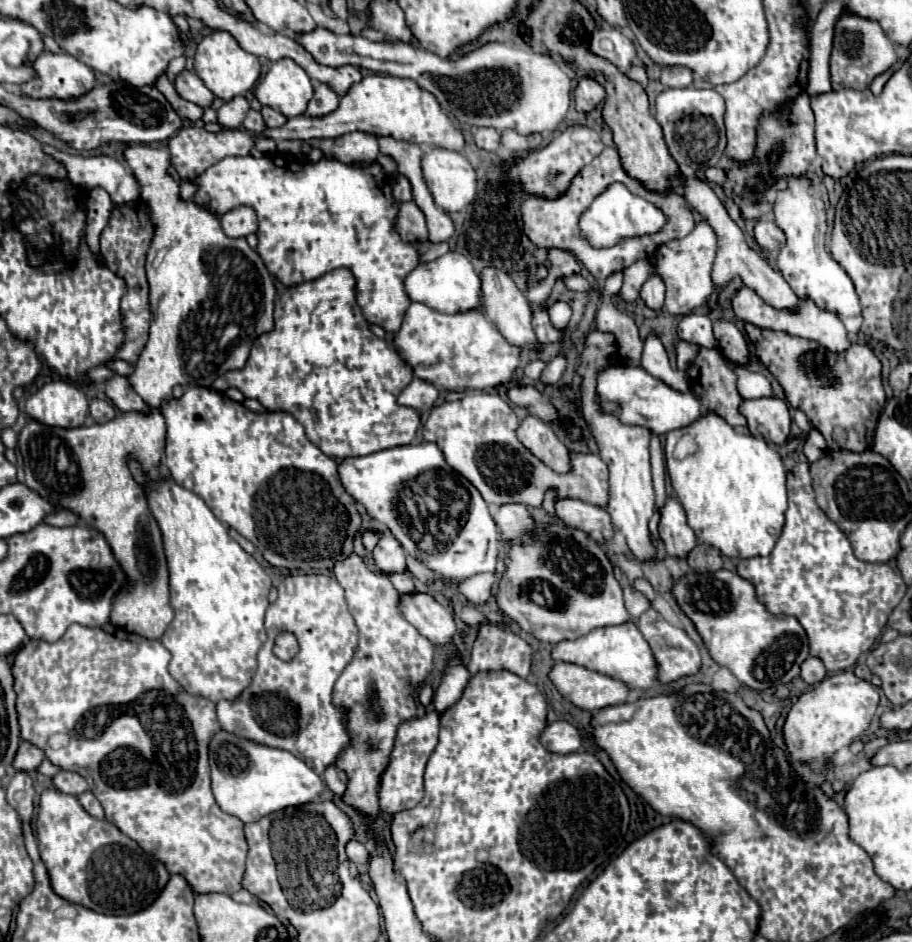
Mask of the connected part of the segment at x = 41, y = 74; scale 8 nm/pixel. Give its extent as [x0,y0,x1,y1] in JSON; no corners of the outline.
[22,52,96,100]

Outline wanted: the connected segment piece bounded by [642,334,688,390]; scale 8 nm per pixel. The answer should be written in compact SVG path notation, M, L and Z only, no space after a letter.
M648 334L644 338L642 350L642 368L654 378L674 386L674 390L688 390L688 376L682 370L674 370L668 362L668 354L656 334Z

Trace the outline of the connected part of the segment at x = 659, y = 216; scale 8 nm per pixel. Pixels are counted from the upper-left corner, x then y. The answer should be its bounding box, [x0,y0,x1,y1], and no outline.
[578,182,668,248]

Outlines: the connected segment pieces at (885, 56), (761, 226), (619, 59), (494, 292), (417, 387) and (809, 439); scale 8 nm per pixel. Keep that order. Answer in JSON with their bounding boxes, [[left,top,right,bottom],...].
[[830,14,896,90],[754,220,786,252],[592,28,636,70],[480,268,540,348],[398,378,438,416],[804,428,827,462]]

